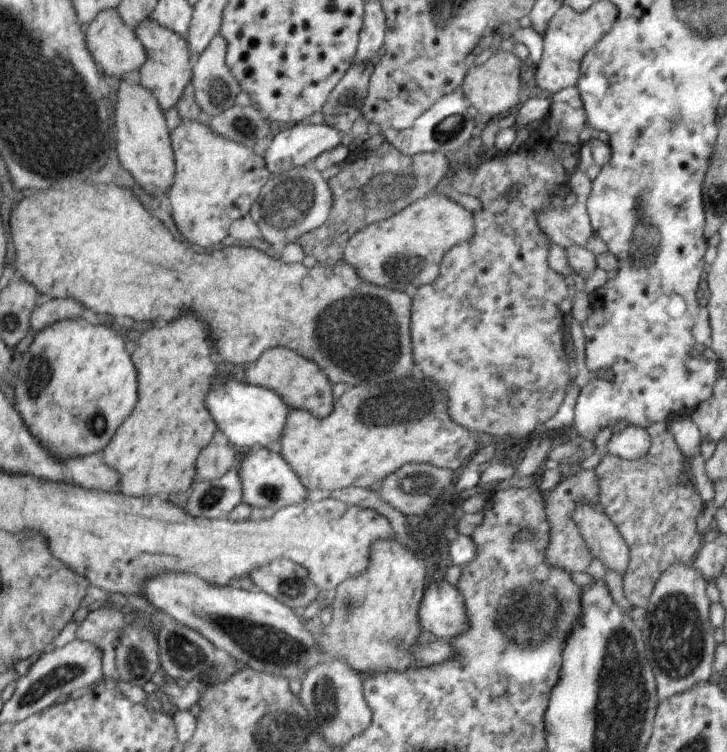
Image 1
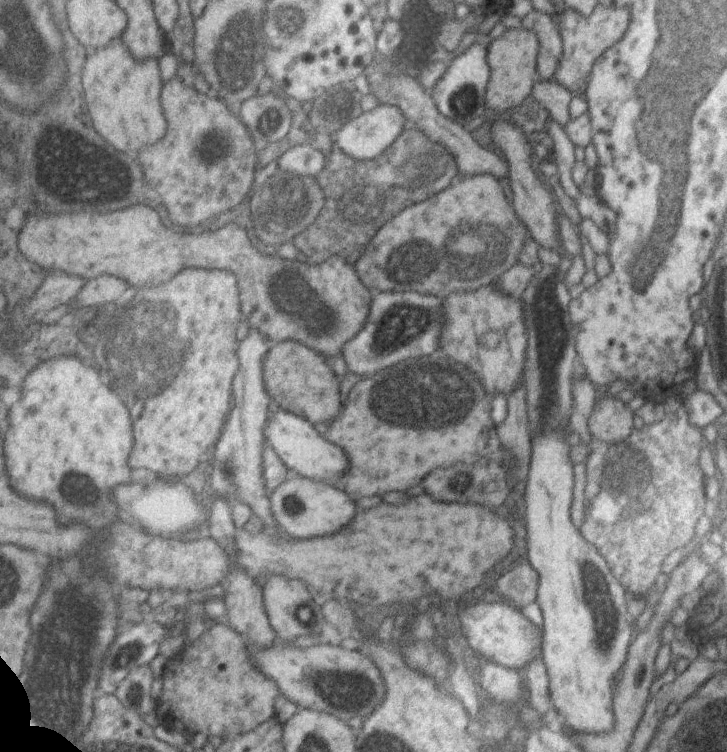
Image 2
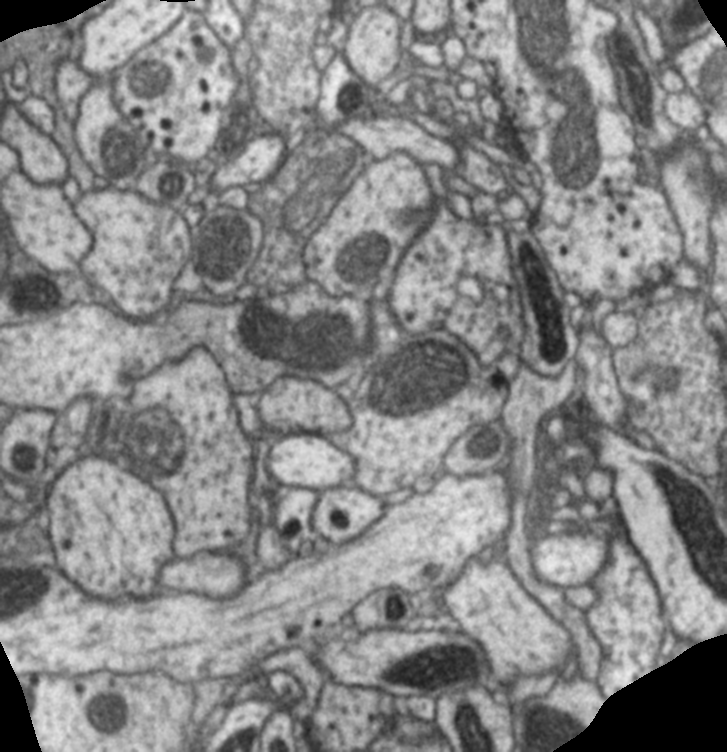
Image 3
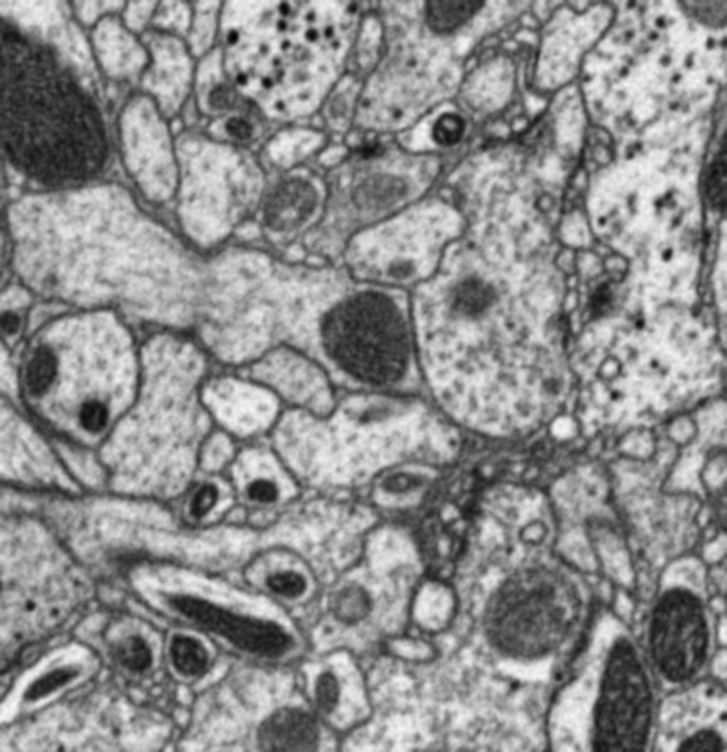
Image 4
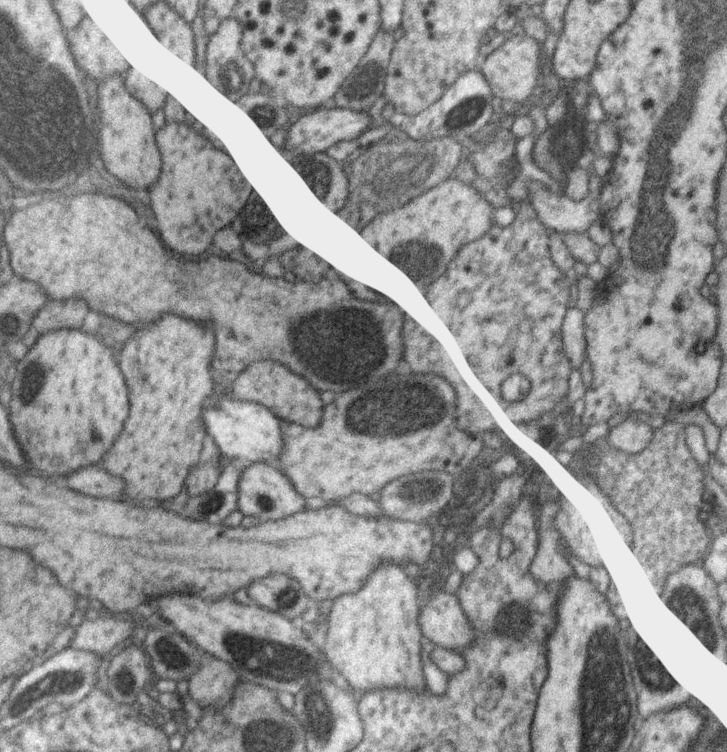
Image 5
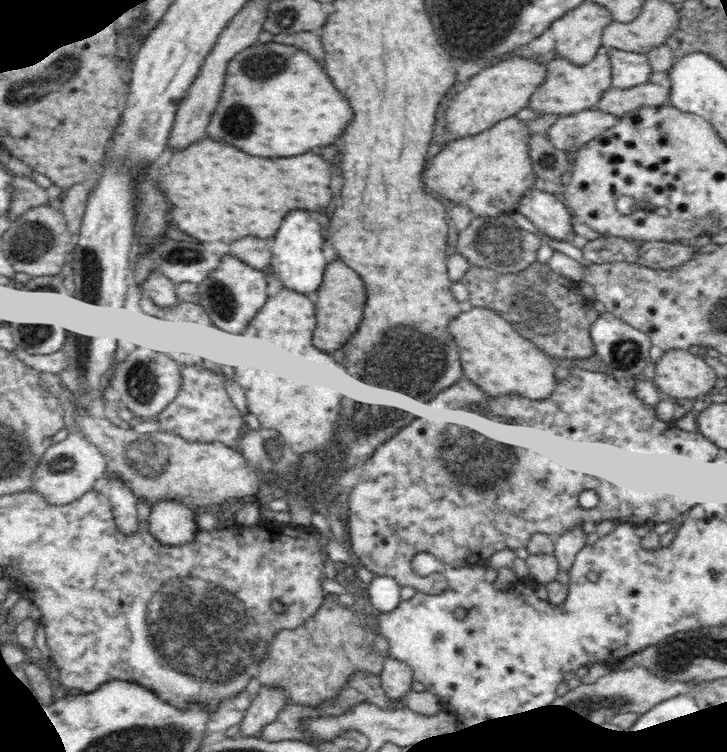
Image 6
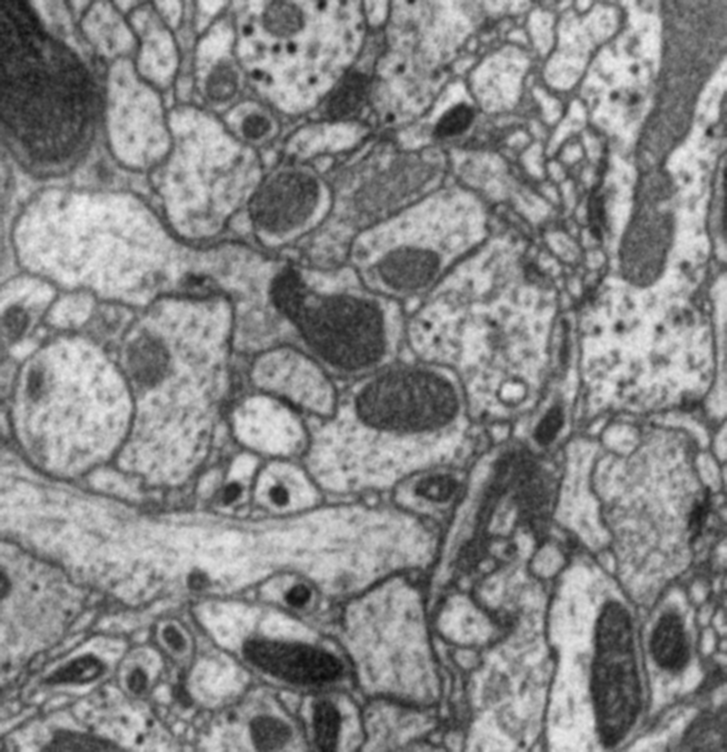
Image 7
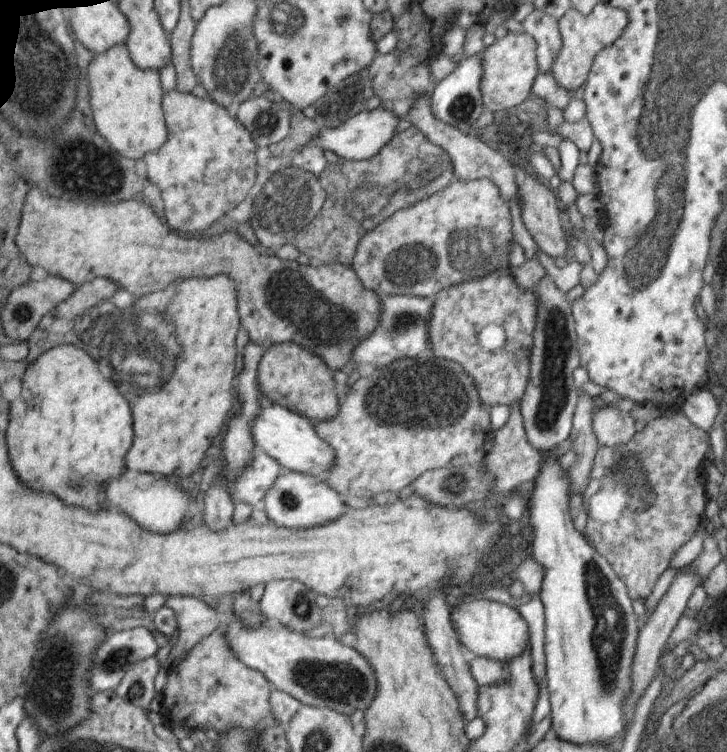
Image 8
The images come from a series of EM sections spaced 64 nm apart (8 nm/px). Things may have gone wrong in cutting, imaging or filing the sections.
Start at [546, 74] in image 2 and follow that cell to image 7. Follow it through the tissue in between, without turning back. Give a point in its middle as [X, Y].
[540, 23]

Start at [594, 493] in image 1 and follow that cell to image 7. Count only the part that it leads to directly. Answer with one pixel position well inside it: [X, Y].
[551, 558]

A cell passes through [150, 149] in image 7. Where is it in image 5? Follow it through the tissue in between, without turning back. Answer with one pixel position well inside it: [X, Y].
[131, 147]

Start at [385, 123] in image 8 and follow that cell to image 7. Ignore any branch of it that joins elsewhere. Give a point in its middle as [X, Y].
[330, 138]

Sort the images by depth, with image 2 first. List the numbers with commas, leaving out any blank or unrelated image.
2, 8, 3, 7, 5, 1, 4, 6

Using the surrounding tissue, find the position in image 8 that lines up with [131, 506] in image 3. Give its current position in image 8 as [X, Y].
[98, 404]

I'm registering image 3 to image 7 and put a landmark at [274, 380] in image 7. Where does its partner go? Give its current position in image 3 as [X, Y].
[283, 415]

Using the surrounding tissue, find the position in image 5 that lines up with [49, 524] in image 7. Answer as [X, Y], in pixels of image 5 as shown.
[42, 530]

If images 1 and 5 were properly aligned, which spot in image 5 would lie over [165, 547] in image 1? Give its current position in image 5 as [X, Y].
[157, 554]

